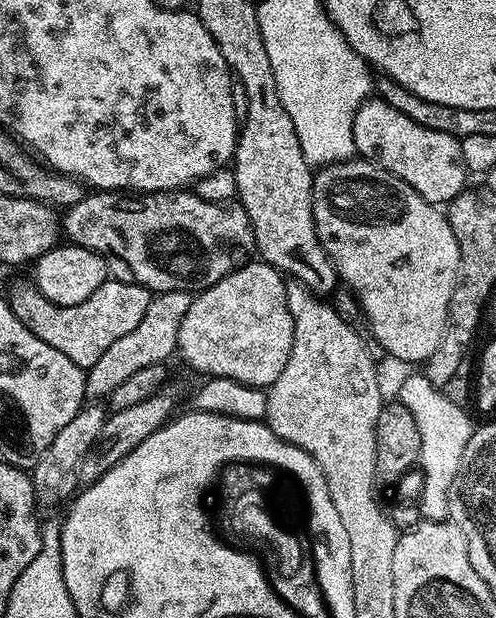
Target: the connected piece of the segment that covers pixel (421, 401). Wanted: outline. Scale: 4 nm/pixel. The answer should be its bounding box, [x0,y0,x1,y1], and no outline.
[399,374,475,520]

